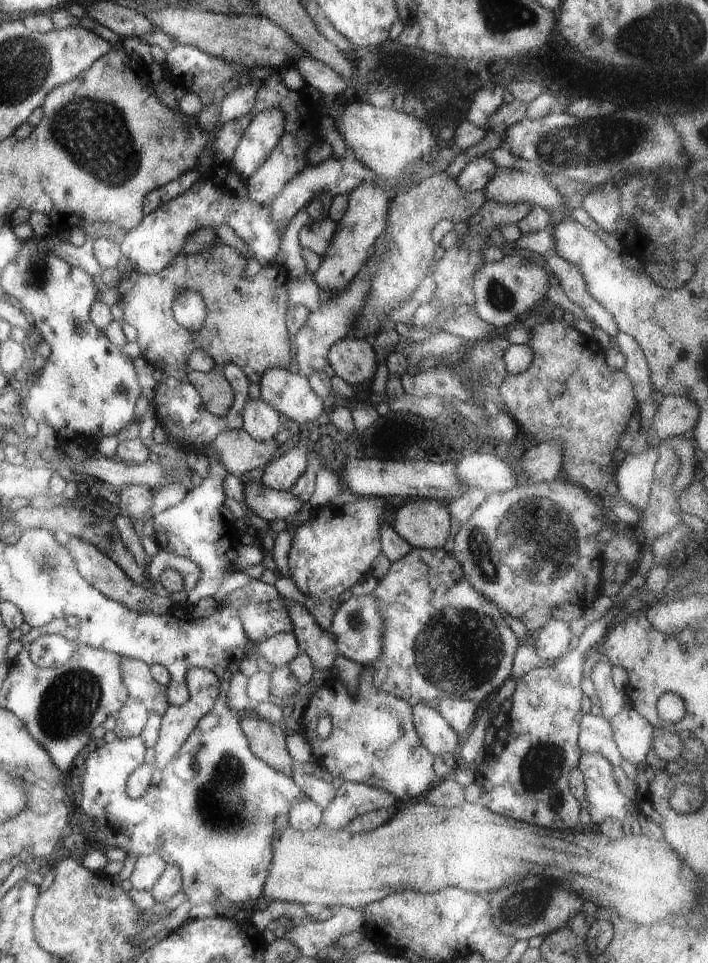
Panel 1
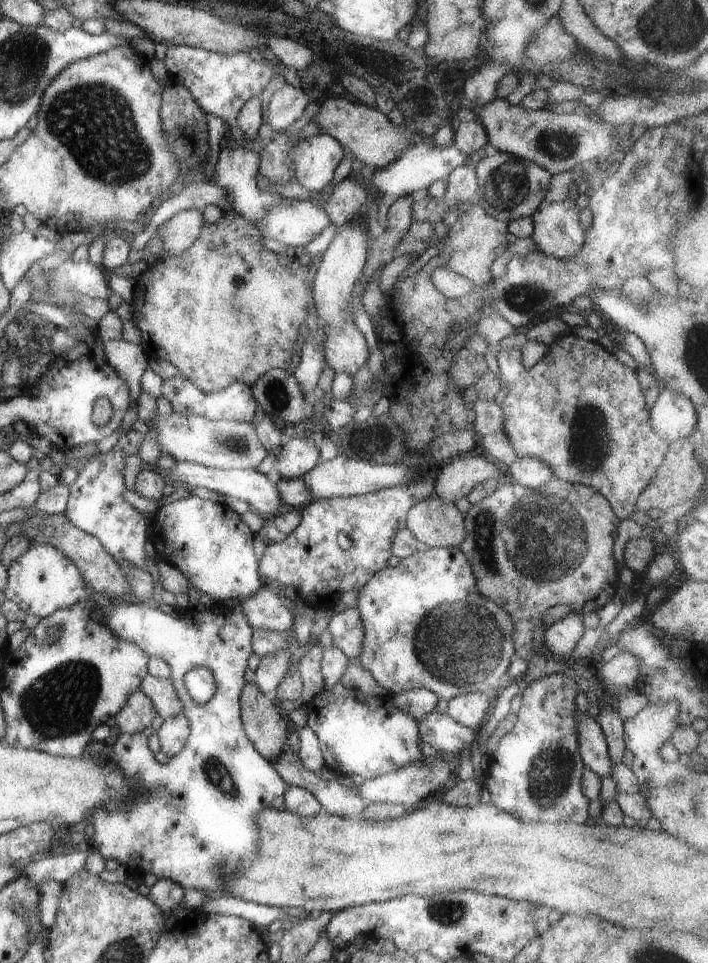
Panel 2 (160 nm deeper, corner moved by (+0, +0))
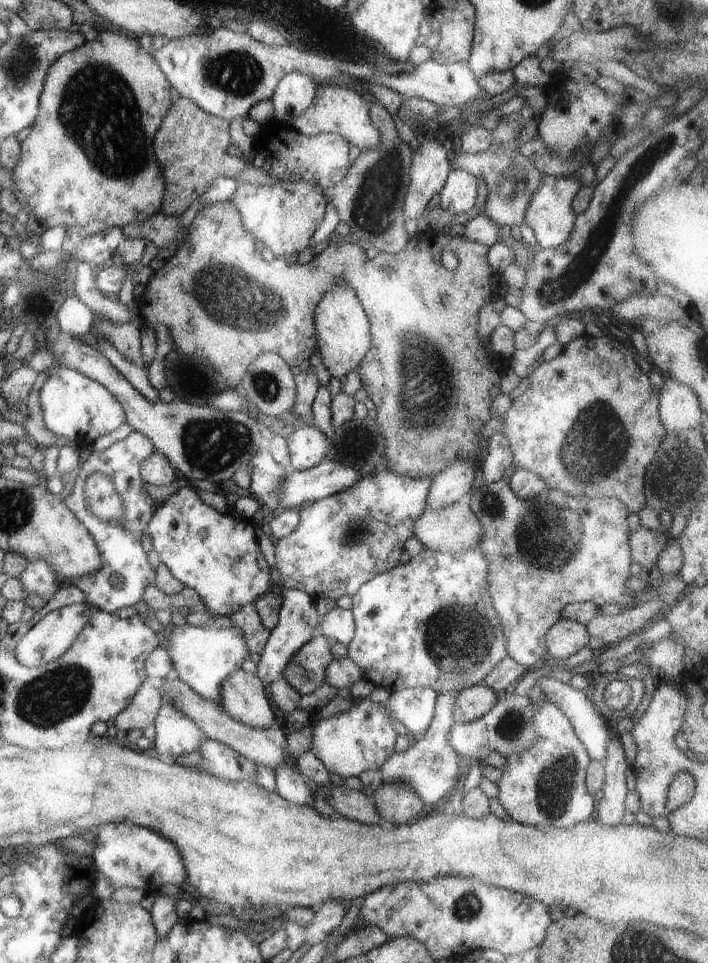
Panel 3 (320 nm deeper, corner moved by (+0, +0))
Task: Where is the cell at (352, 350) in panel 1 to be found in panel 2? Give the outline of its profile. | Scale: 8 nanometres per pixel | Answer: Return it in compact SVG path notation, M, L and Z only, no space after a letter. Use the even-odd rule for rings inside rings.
M337 228L333 239L321 256L317 274L313 277L311 286L312 306L317 312L317 321L322 325L322 348L325 364L335 373L353 373L365 362L367 348L361 332L355 327L353 320L346 315L346 305L349 304L355 280L359 278L361 266L368 255L365 250L365 234L355 228Z

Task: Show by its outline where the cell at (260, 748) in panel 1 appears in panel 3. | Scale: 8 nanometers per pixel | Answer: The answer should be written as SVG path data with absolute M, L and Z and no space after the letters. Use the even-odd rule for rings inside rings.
M233 669L221 680L220 707L236 721L250 727L263 728L276 723L269 702L263 693L263 684L255 673Z

